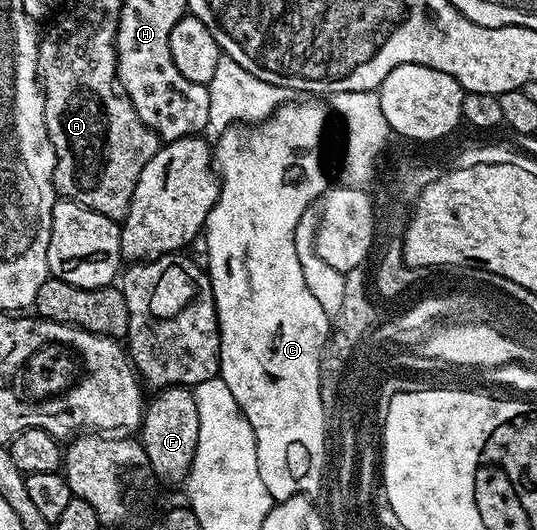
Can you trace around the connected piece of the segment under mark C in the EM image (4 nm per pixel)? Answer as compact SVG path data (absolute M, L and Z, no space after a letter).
M305 98L302 104L290 102L278 106L273 115L260 121L250 132L244 132L244 127L232 126L224 129L221 136L215 140L213 159L219 177L221 193L211 206L211 210L205 219L203 233L207 238L208 253L210 254L210 266L208 268L209 281L213 287L213 301L217 307L217 329L221 332L221 355L219 357L219 375L223 382L235 394L235 402L243 410L247 422L255 430L255 442L257 443L257 457L259 458L259 478L263 478L263 486L267 486L270 494L277 496L289 496L291 490L299 488L313 488L313 484L319 478L321 472L321 415L324 414L325 401L318 396L318 359L323 351L326 340L331 333L331 317L319 306L315 294L307 290L307 282L303 278L303 266L299 262L297 253L298 240L295 238L295 230L302 227L305 211L316 205L324 197L331 181L325 177L325 160L321 157L321 143L325 140L325 123L331 120L331 112L328 107L316 104L316 99Z

